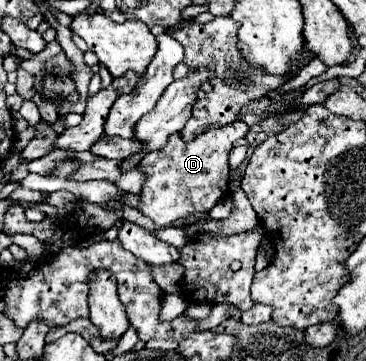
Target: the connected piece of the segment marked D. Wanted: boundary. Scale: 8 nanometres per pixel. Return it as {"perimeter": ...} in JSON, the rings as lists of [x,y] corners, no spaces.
{"perimeter":[[[234,122],[224,128],[212,128],[196,136],[192,142],[184,142],[180,134],[172,134],[162,150],[150,152],[142,158],[138,168],[146,176],[138,194],[138,210],[148,216],[158,228],[170,226],[174,220],[192,212],[208,212],[228,192],[230,166],[228,154],[232,144],[248,132],[244,122]]]}

